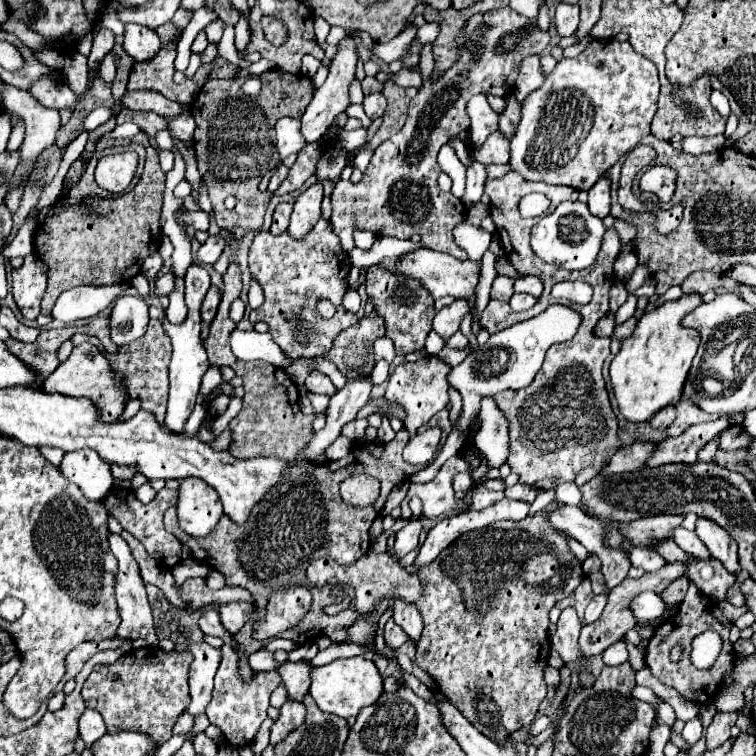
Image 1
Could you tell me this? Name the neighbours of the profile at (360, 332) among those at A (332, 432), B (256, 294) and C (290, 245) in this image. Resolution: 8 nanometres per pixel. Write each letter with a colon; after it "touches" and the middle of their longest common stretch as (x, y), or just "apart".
A: touches (358, 375)
B: apart
C: touches (339, 335)

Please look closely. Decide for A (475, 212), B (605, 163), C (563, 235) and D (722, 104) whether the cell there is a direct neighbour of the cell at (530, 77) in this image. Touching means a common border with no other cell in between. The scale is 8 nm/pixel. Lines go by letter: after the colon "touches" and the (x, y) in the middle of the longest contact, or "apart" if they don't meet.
A: apart
B: touches (534, 90)
C: apart
D: apart

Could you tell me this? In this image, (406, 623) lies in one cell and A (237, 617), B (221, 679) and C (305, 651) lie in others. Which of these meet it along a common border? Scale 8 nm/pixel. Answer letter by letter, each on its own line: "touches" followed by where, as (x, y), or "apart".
A: apart
B: apart
C: apart

